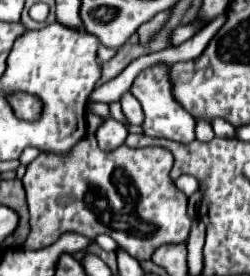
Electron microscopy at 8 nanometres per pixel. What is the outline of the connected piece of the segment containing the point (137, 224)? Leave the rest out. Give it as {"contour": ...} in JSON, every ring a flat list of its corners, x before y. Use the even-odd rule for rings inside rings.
{"contour":[[87,134,83,142,75,144,71,154,51,154,41,152,23,176,23,186,27,192,29,206,29,236,21,244,23,250,39,250,51,246,67,232,77,232,87,238,97,234,109,234,125,252,133,258,149,260,151,254,163,244,185,242,191,228,191,218,187,216,187,196,173,184,169,172,173,166,173,156,165,148,129,148,119,146,111,152,103,152,97,146,93,134]]}

